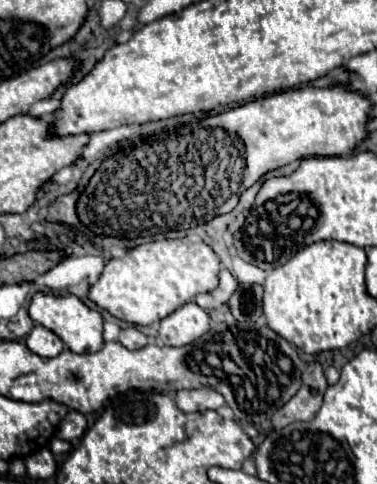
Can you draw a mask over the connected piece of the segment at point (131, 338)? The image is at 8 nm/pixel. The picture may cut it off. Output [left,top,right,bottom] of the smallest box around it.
[118,326,148,350]

